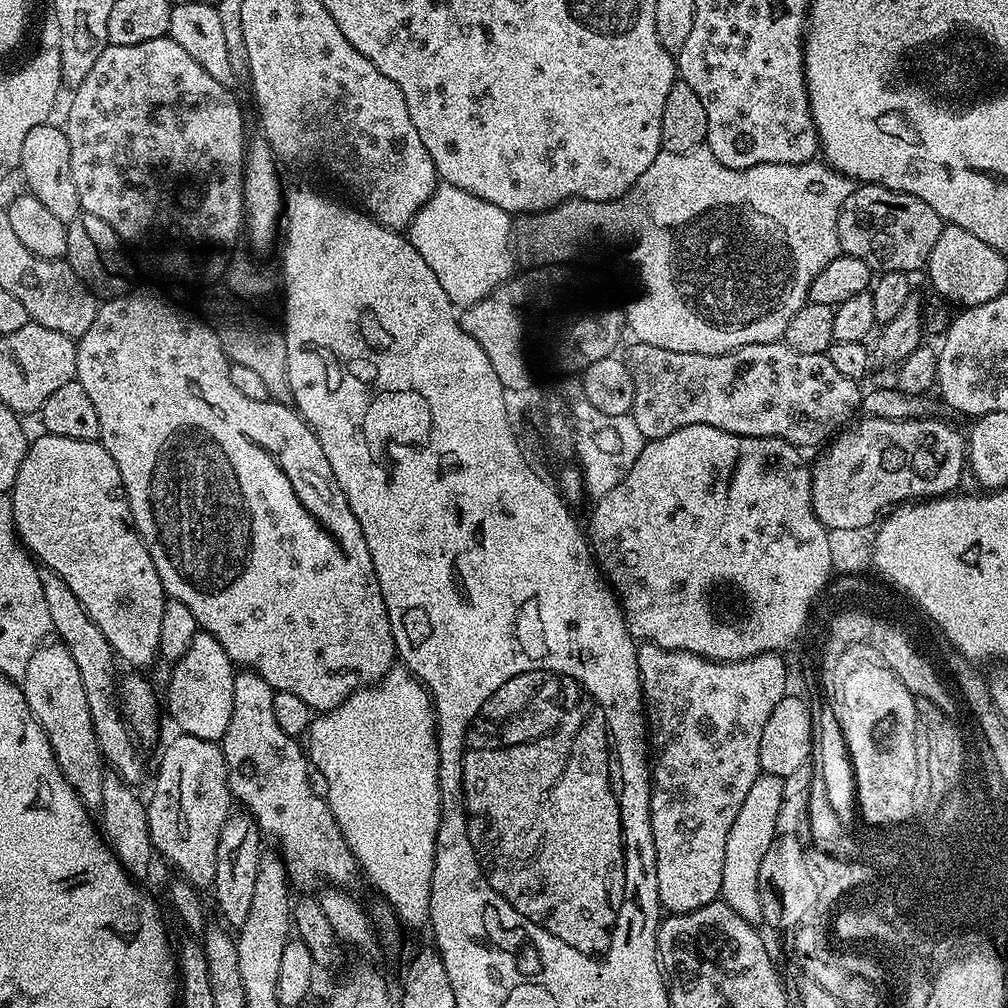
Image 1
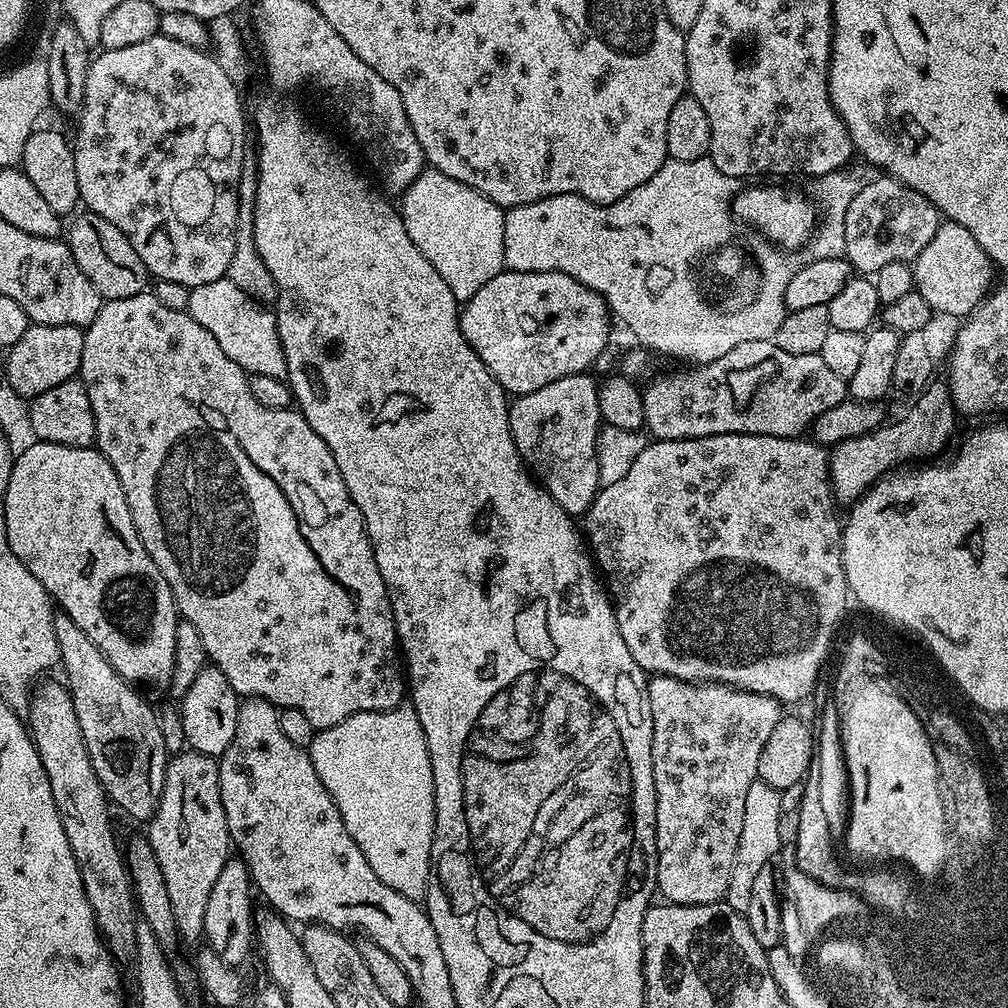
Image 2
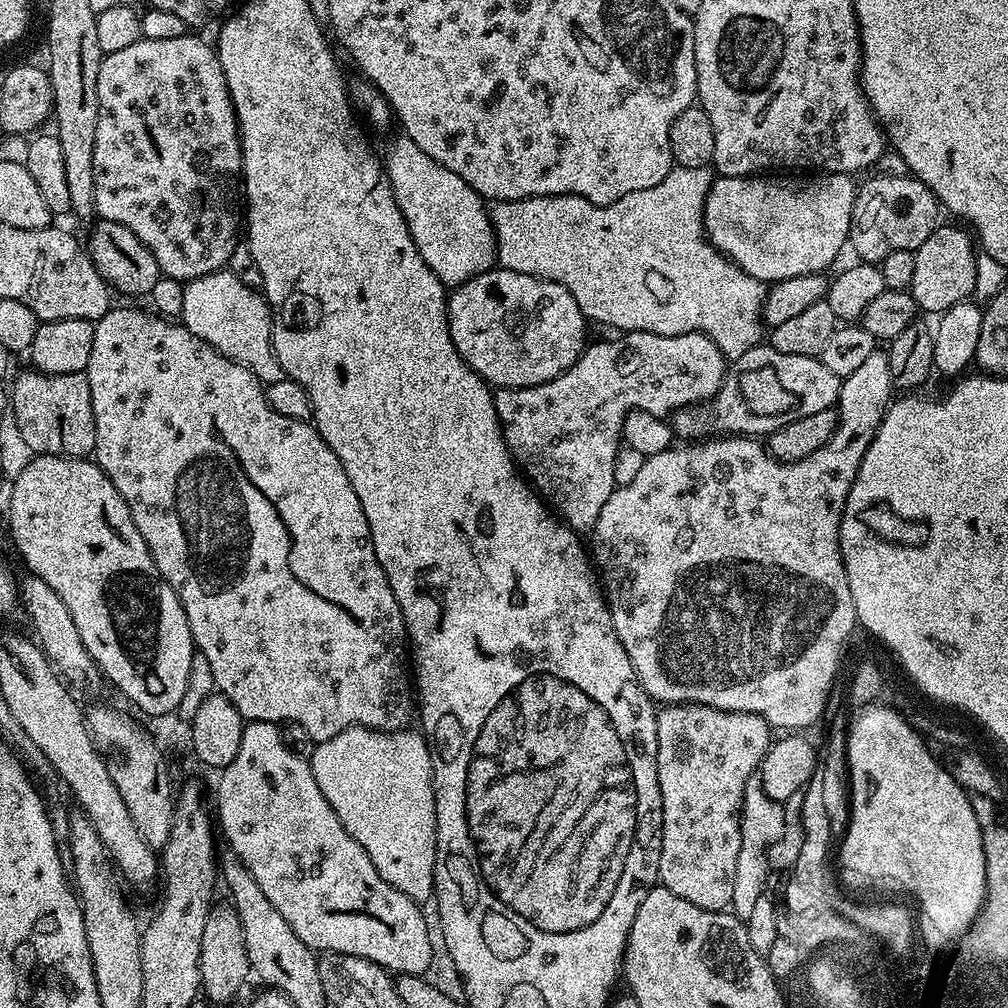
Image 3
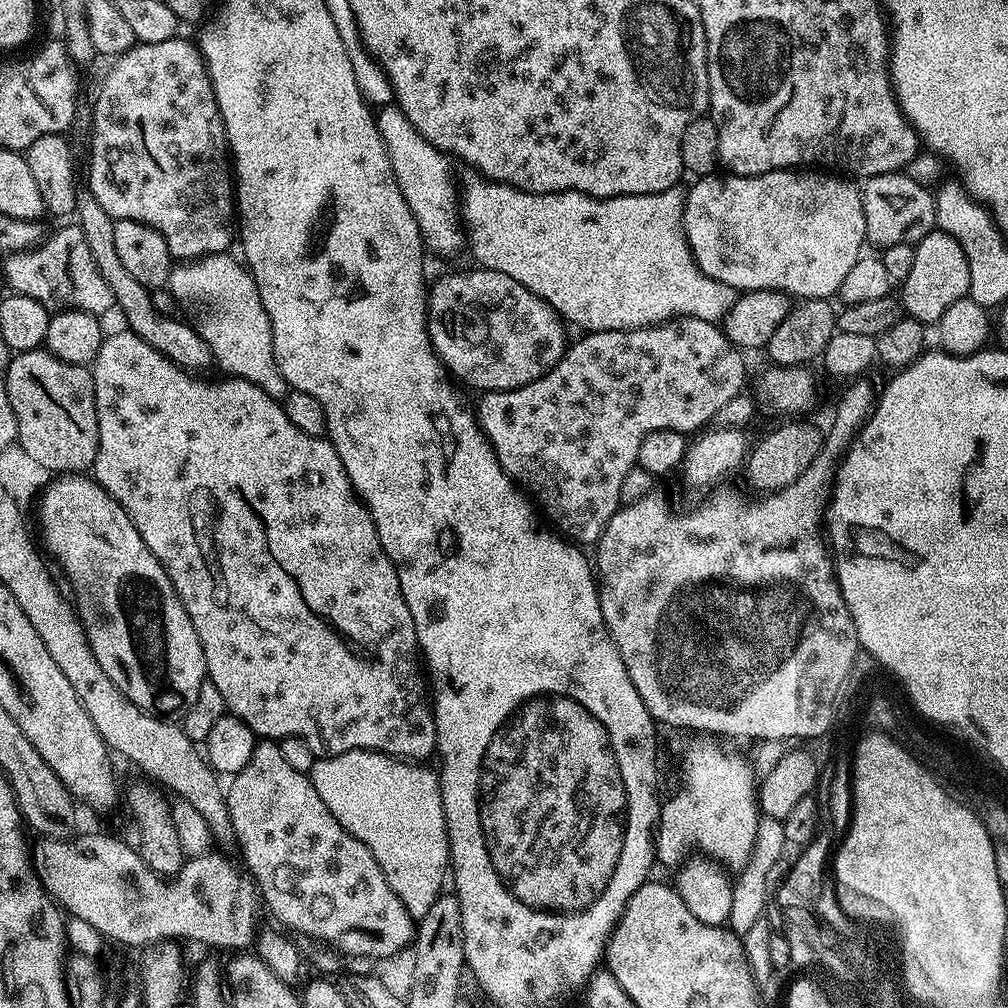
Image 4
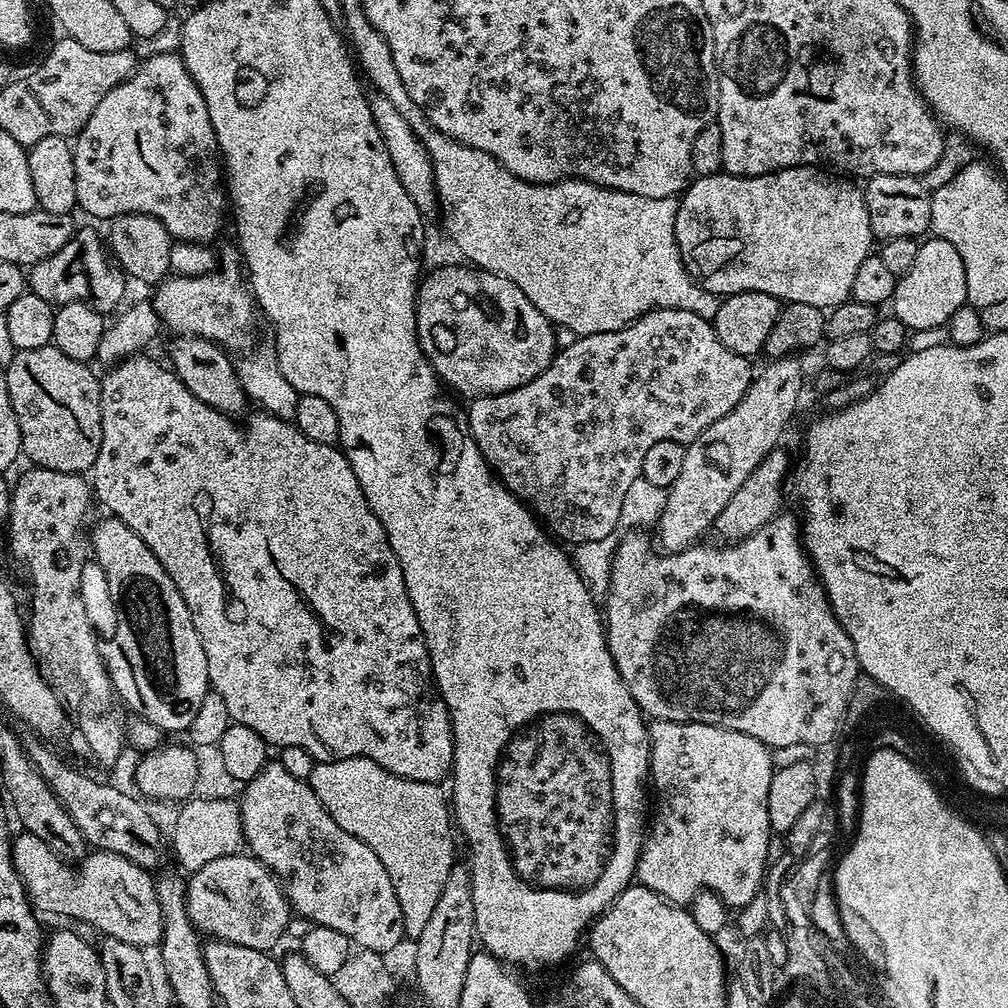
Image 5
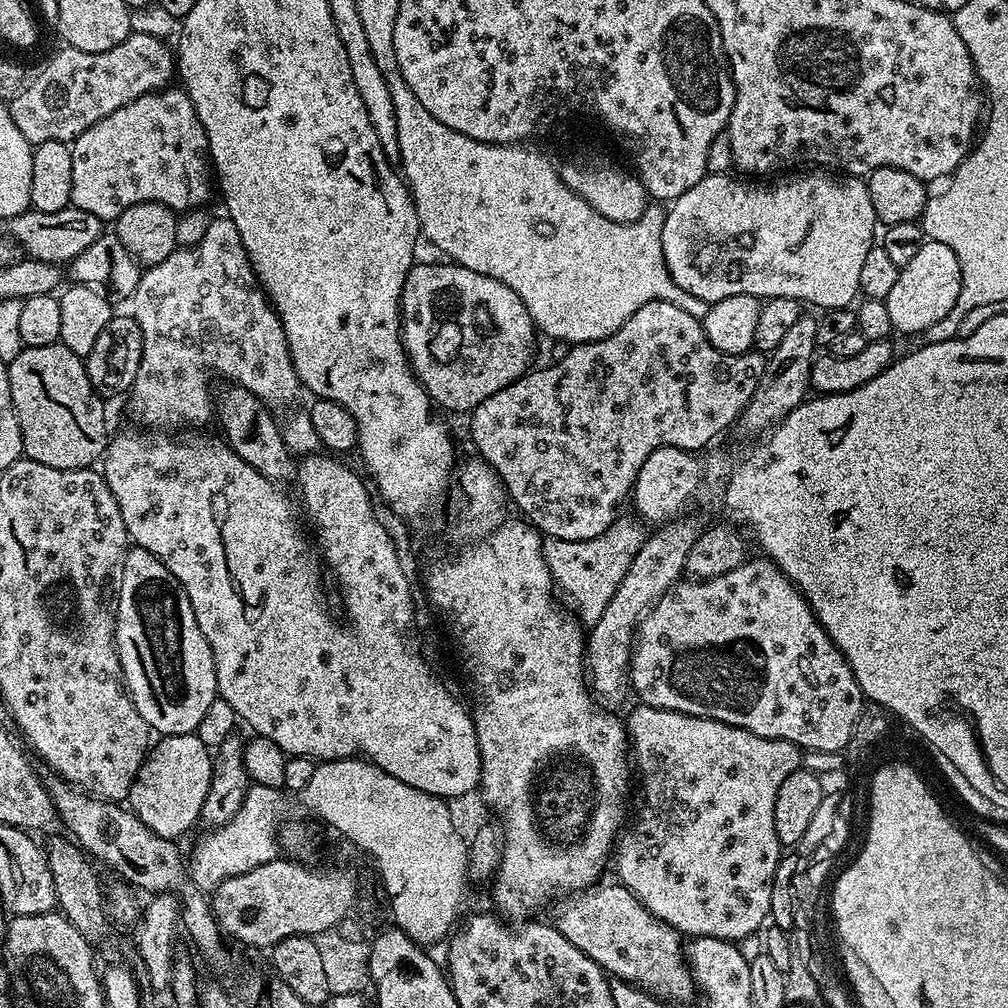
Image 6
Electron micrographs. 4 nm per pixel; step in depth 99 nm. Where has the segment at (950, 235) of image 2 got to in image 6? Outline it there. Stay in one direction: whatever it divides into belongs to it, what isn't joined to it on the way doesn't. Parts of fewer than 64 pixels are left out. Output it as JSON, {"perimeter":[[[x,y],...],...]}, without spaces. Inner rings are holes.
{"perimeter":[[[925,239],[922,250],[918,250],[918,255],[900,268],[898,282],[894,282],[890,294],[883,300],[886,310],[890,310],[893,329],[897,333],[916,332],[916,334],[930,330],[934,322],[946,318],[946,314],[954,310],[961,282],[962,274],[954,250],[950,250],[950,246],[942,246],[942,242]]]}

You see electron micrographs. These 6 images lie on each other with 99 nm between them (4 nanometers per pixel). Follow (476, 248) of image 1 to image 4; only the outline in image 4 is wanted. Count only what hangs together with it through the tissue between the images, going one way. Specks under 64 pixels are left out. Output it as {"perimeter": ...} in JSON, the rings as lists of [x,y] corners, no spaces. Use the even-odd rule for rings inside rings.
{"perimeter":[[[389,106],[381,112],[377,111],[375,117],[378,134],[382,134],[382,142],[398,182],[398,190],[402,190],[402,198],[406,198],[406,206],[410,206],[414,222],[418,222],[425,249],[440,256],[454,255],[460,247],[465,247],[466,232],[462,227],[462,208],[458,203],[458,188],[456,192],[456,184],[452,181],[449,157],[430,146],[430,142],[426,142],[426,138],[422,138],[422,134],[410,126],[410,118],[406,118],[400,108]]]}

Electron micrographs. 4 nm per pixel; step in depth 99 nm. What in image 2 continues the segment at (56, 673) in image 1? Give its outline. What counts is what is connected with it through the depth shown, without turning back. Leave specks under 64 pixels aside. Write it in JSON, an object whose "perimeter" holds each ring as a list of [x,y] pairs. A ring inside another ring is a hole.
{"perimeter":[[[48,680],[38,688],[31,693],[26,724],[46,770],[46,778],[50,778],[50,790],[60,812],[62,830],[66,830],[66,840],[74,850],[74,858],[82,874],[84,893],[96,915],[96,926],[108,945],[108,951],[117,961],[131,961],[136,954],[135,922],[138,907],[132,893],[132,880],[124,864],[123,851],[118,844],[116,848],[116,836],[112,833],[108,793],[98,774],[94,774],[92,759],[82,738],[82,726],[78,726],[78,714],[74,712],[74,702],[67,687],[63,683],[55,684]]]}

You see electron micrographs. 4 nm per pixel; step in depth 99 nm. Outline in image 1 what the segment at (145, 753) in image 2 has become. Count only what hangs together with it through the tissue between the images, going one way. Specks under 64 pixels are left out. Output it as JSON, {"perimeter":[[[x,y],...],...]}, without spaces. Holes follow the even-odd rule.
{"perimeter":[[[45,567],[40,568],[40,581],[42,582],[42,595],[46,597],[46,607],[50,610],[52,632],[57,636],[59,643],[70,650],[70,658],[78,666],[78,674],[82,674],[82,690],[86,690],[86,702],[90,702],[90,718],[94,722],[94,734],[100,747],[105,765],[115,775],[122,777],[127,784],[139,785],[139,780],[144,776],[144,756],[140,753],[141,745],[138,743],[128,723],[124,721],[117,700],[118,675],[110,642],[106,642],[106,634],[94,626],[90,614],[74,598],[74,592],[58,574],[54,574]]]}

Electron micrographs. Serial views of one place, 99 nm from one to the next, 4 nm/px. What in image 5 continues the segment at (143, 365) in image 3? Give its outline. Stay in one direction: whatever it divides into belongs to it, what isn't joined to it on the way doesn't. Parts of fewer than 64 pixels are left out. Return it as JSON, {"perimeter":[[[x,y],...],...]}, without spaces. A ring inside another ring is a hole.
{"perimeter":[[[148,354],[128,356],[119,363],[113,363],[107,370],[109,372],[102,376],[100,380],[102,446],[98,446],[98,458],[90,470],[90,483],[95,499],[99,503],[101,500],[112,511],[109,513],[115,519],[121,520],[126,526],[130,526],[130,530],[134,530],[134,534],[138,534],[138,538],[142,538],[142,542],[146,542],[146,546],[150,546],[154,558],[158,558],[158,562],[162,562],[166,574],[170,574],[174,586],[178,586],[178,594],[182,594],[182,602],[186,602],[186,610],[190,610],[190,618],[194,622],[194,630],[198,630],[198,638],[202,642],[202,650],[206,650],[208,683],[211,691],[222,694],[226,707],[230,710],[230,718],[233,722],[242,726],[250,726],[250,730],[254,730],[267,744],[275,746],[277,749],[282,749],[286,746],[302,746],[302,750],[310,750],[310,754],[317,762],[365,756],[367,760],[374,761],[374,763],[385,768],[390,774],[401,776],[407,780],[430,782],[431,784],[443,781],[443,776],[445,779],[452,771],[452,759],[454,758],[452,719],[446,710],[444,699],[441,698],[439,691],[433,687],[432,660],[428,656],[428,647],[424,641],[424,635],[420,629],[418,618],[414,614],[414,606],[406,594],[406,582],[402,578],[402,566],[386,538],[386,530],[382,526],[382,522],[378,522],[374,510],[370,510],[370,506],[358,486],[358,478],[354,474],[350,462],[344,457],[343,451],[339,447],[330,444],[310,442],[310,438],[306,438],[306,434],[299,432],[295,423],[280,420],[278,417],[269,415],[263,410],[254,411],[256,413],[249,418],[248,425],[245,428],[239,428],[235,424],[237,421],[231,415],[224,415],[218,409],[211,408],[206,402],[200,401],[180,381],[171,367],[165,366],[163,368],[158,361],[151,360]]]}

